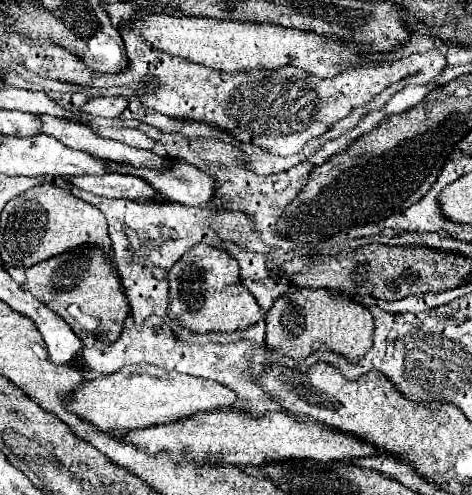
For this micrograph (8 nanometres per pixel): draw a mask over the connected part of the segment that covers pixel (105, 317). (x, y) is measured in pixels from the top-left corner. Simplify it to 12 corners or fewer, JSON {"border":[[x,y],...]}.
{"border":[[91,243],[29,267],[23,287],[77,335],[121,335],[127,295]]}

